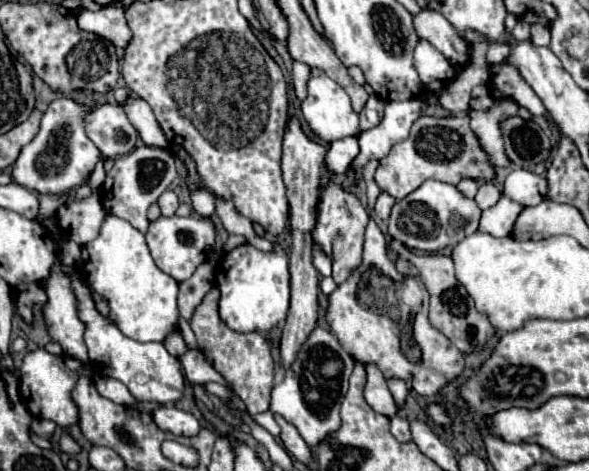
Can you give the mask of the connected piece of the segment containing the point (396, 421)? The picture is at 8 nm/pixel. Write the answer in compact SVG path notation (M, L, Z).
M393 417L393 419L391 419L391 435L393 435L397 441L401 441L401 443L409 441L409 439L411 439L409 421L405 421L405 419L401 419L401 417Z

